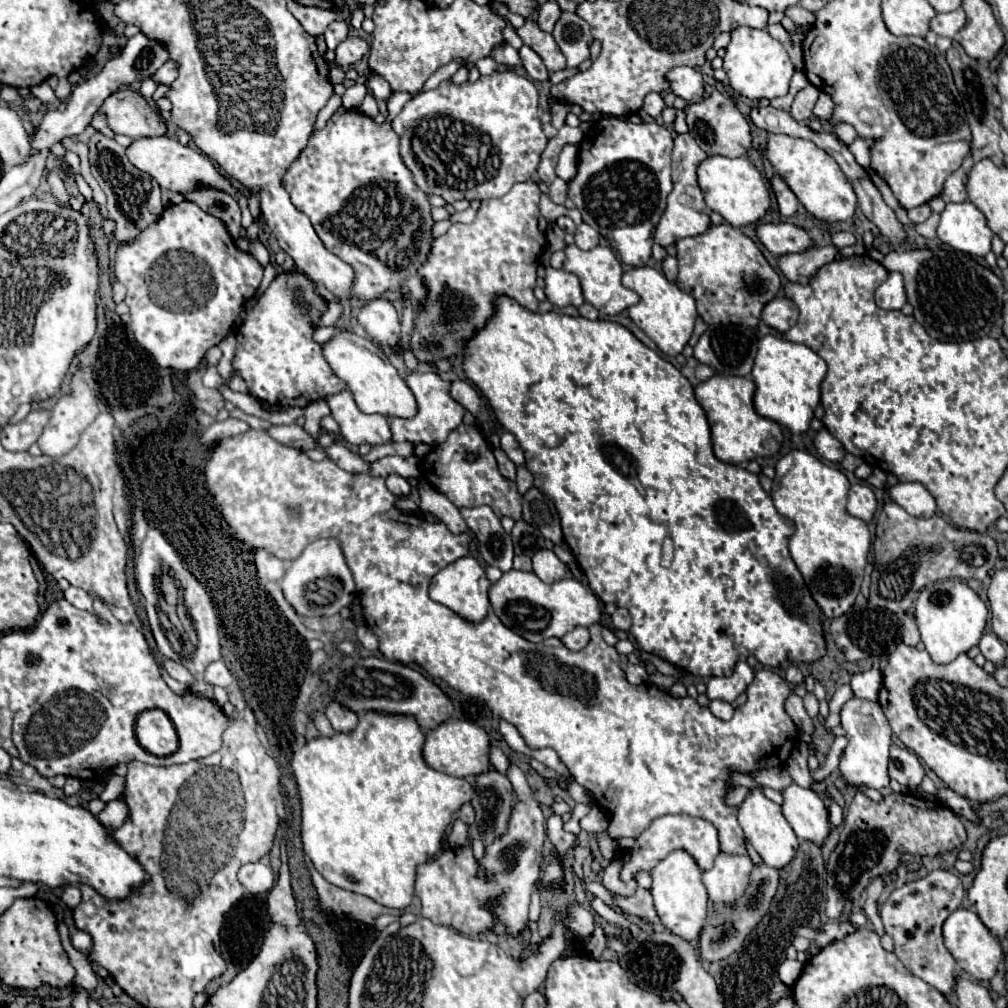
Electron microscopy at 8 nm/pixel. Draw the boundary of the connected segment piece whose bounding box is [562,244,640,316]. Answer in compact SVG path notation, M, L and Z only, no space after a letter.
M570 244L564 248L566 252L566 260L564 260L564 270L566 272L572 272L574 276L578 276L580 280L580 286L582 286L582 292L584 292L584 300L590 302L594 308L598 308L598 312L602 314L620 314L622 310L630 308L632 304L636 304L640 300L640 296L622 286L622 264L620 260L616 258L614 250L608 248L608 246L596 246L592 250L580 250L576 244Z

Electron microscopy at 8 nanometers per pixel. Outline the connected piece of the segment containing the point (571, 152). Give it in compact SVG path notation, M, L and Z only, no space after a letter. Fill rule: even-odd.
M574 144L564 146L560 160L558 160L558 166L556 166L556 174L564 182L570 182L576 176L576 156L578 156L578 148Z

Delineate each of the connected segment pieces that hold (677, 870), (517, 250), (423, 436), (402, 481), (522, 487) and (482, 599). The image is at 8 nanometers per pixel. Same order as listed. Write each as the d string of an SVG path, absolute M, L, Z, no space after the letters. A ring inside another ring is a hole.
M684 850L670 852L654 870L652 870L652 888L650 894L654 896L654 906L660 922L676 936L682 936L686 942L698 940L702 928L706 924L706 888L702 884L702 870L696 866L692 856Z
M528 180L522 184L514 184L508 194L484 200L478 210L478 218L472 224L454 224L444 236L434 240L428 262L418 270L428 286L428 304L424 304L416 312L416 326L412 332L412 348L420 362L434 362L454 354L460 356L464 350L464 342L490 318L492 302L500 294L514 298L518 304L532 312L538 310L538 300L534 296L536 266L546 248L546 236L540 230L538 198L540 188L536 182Z
M426 372L426 374L410 374L404 378L404 382L408 384L408 388L412 390L416 404L418 404L418 412L414 418L388 418L390 420L390 432L392 432L392 440L394 442L424 442L428 446L434 444L442 444L442 440L446 440L446 436L458 428L458 424L462 424L462 416L464 416L464 408L452 400L452 396L448 394L450 390L450 382L442 380L436 372Z
M390 474L386 478L386 486L390 492L394 492L396 496L408 496L408 490L410 490L410 484L406 478L402 476L396 476L396 474Z
M520 466L518 468L518 476L516 476L516 488L520 494L526 494L530 488L532 488L532 474L528 472L526 466Z
M460 558L452 562L450 566L442 568L430 582L430 598L448 606L454 614L468 622L482 622L490 612L490 600L488 600L488 588L490 580L484 576L482 566L476 562L476 558Z

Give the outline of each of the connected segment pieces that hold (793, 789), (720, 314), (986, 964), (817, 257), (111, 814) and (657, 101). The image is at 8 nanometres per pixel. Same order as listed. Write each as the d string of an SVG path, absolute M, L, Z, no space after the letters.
M790 784L786 790L782 790L782 794L782 812L794 828L794 834L800 840L810 840L818 846L824 846L832 832L832 824L820 796L814 790L800 788L798 784Z
M730 224L710 226L708 232L676 242L676 286L694 296L698 314L706 324L758 326L766 302L780 290L780 278L758 246Z
M962 908L954 910L942 926L942 936L944 936L946 950L954 956L960 970L968 972L978 982L988 982L996 974L996 966L1004 958L1004 952L1002 952L1002 946L998 944L998 940L982 924L978 914L974 914L970 910L962 910Z
M834 244L816 246L816 248L810 248L806 252L780 256L778 258L778 266L780 266L782 274L790 282L808 284L808 280L814 276L814 272L818 268L822 268L824 264L832 262L836 258L836 254L838 254L838 246L834 246Z
M112 800L106 804L106 808L98 814L98 820L110 828L110 830L118 830L126 820L128 820L128 808L124 800Z
M652 92L652 94L648 94L646 98L644 98L644 106L642 106L652 118L656 118L656 116L660 116L660 112L664 110L664 102L662 102L662 96L660 94L656 94L656 92Z

